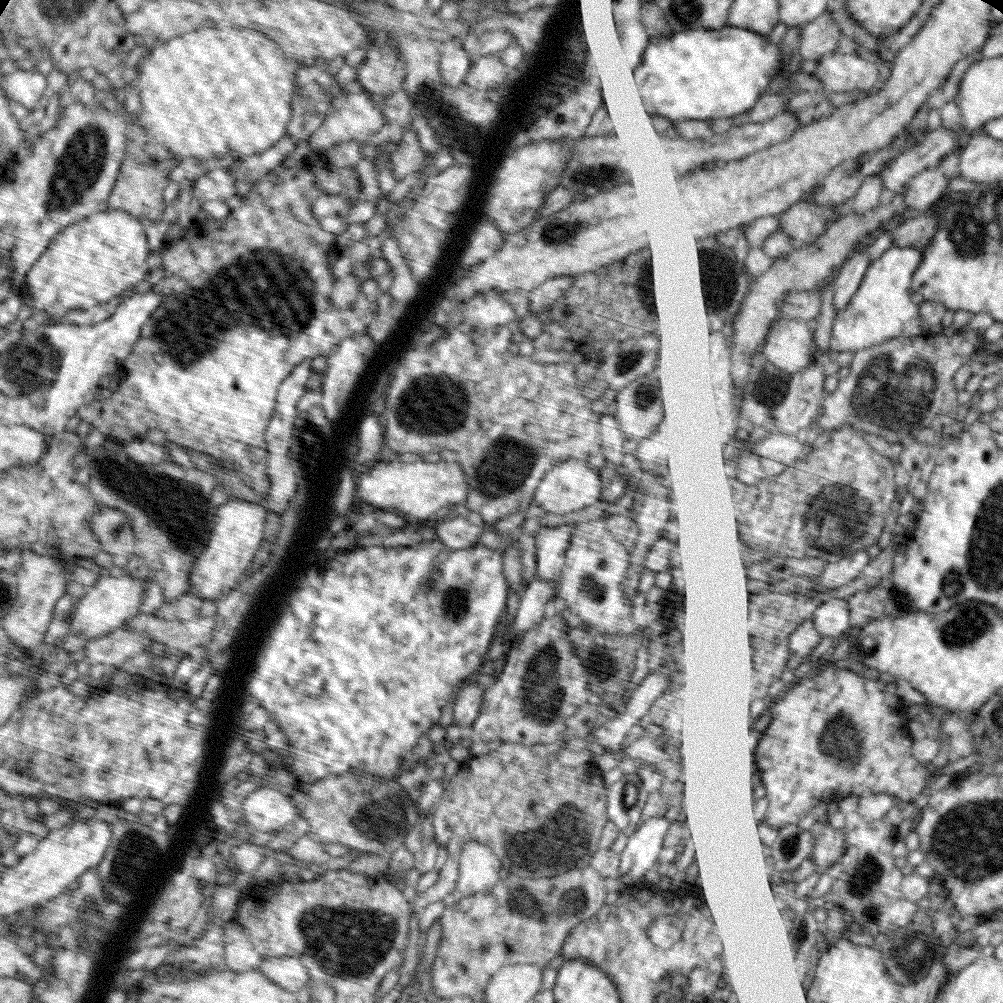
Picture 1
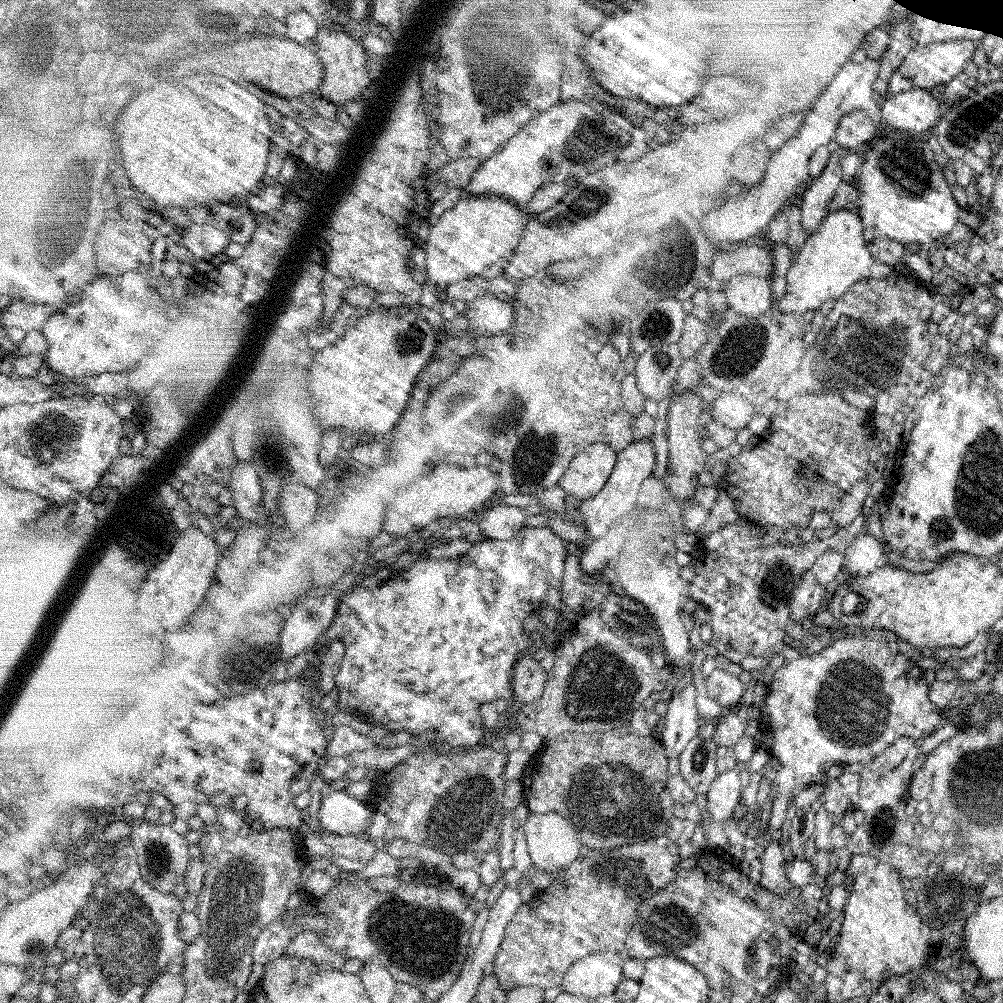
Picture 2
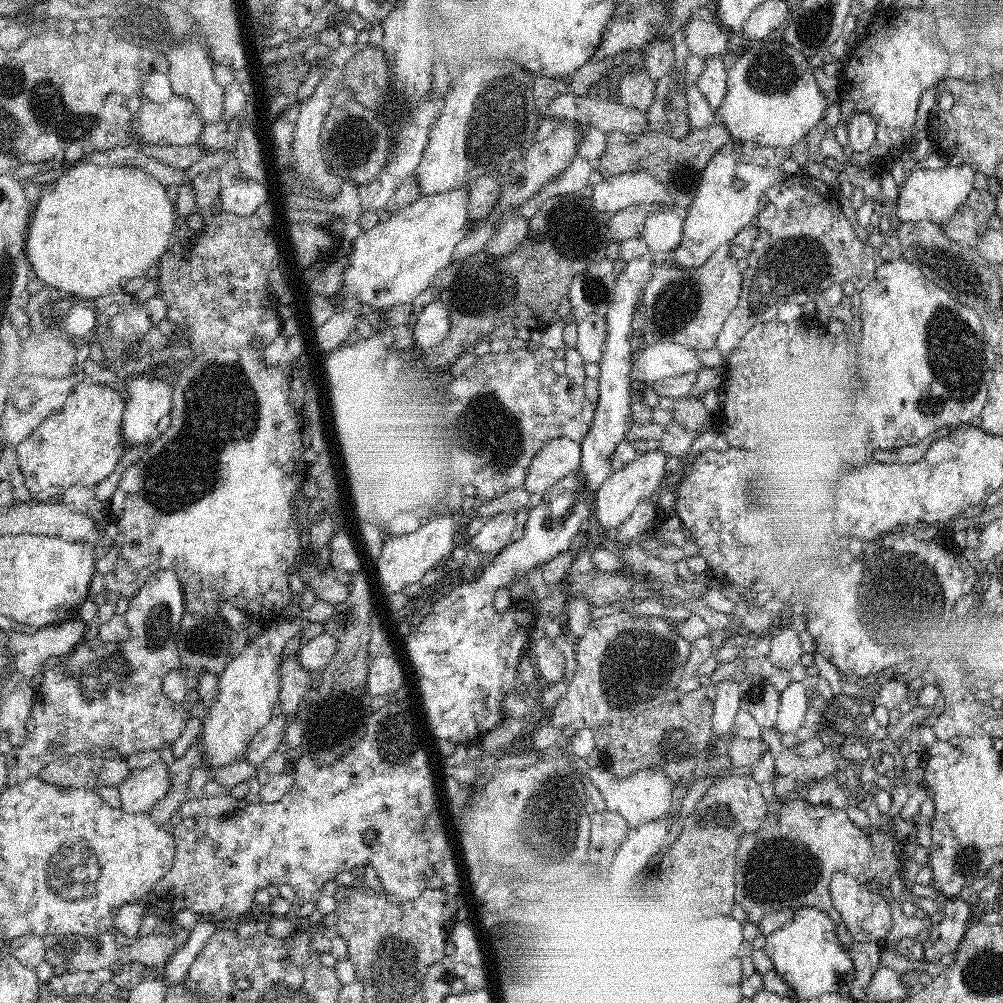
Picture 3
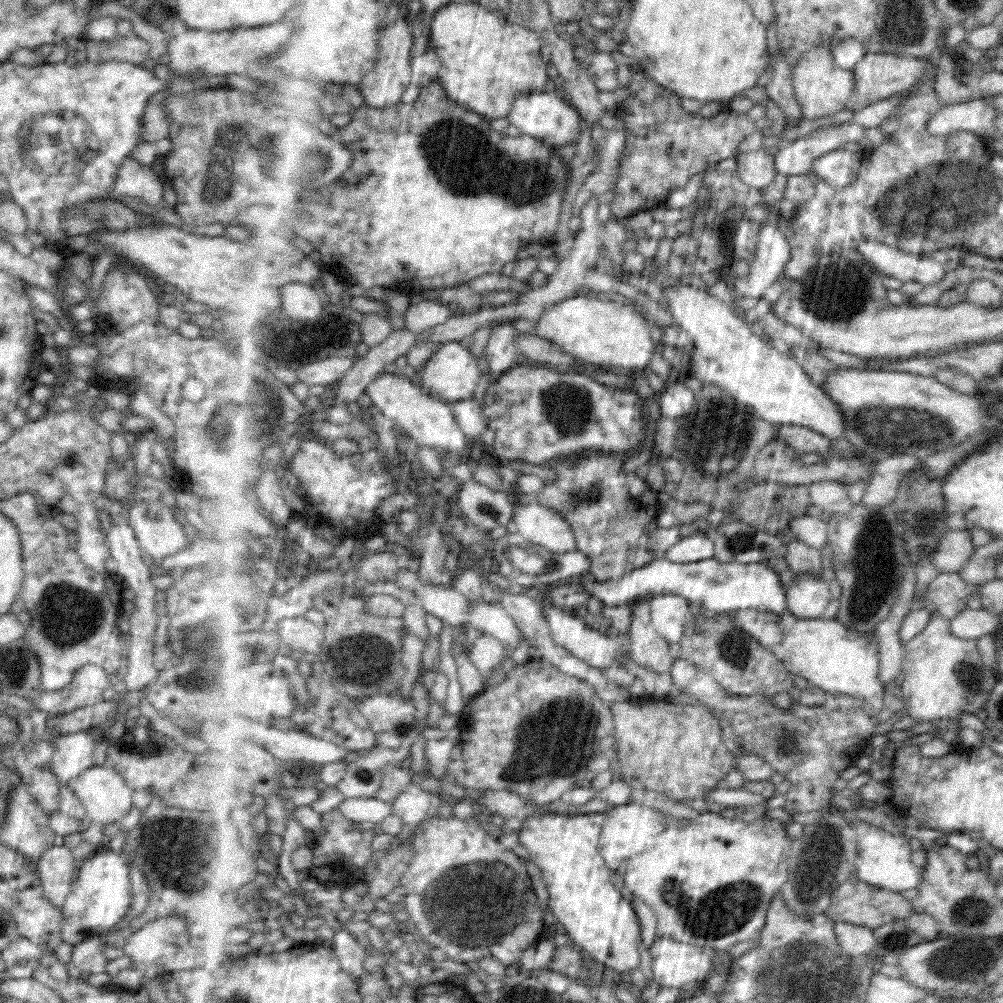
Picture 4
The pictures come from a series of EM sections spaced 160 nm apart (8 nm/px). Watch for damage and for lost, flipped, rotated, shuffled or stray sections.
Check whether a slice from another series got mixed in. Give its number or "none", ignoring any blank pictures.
none

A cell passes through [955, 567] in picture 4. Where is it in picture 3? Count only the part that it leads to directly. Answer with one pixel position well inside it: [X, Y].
[637, 91]

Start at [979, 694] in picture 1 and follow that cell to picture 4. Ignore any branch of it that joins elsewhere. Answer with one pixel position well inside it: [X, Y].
[601, 923]

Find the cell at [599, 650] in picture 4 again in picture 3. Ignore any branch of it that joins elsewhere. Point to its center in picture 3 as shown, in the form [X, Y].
[615, 501]

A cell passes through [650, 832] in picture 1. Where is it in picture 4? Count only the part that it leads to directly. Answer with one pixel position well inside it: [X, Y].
[356, 810]

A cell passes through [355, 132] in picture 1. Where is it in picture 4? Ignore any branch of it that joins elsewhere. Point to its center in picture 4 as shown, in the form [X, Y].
[758, 169]

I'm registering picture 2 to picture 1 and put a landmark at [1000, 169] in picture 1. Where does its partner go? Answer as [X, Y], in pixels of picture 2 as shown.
[938, 111]

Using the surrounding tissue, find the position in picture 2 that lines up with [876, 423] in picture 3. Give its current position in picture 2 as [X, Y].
[887, 532]

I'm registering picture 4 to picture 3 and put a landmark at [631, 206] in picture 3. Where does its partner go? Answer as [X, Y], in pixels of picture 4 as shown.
[820, 572]

